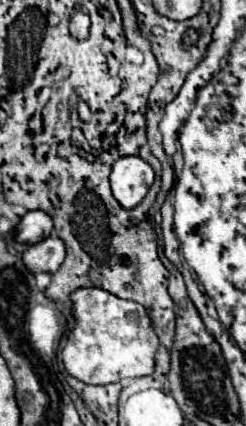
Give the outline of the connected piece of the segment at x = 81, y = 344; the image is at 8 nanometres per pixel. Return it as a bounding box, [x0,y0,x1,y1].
[62,288,158,384]

